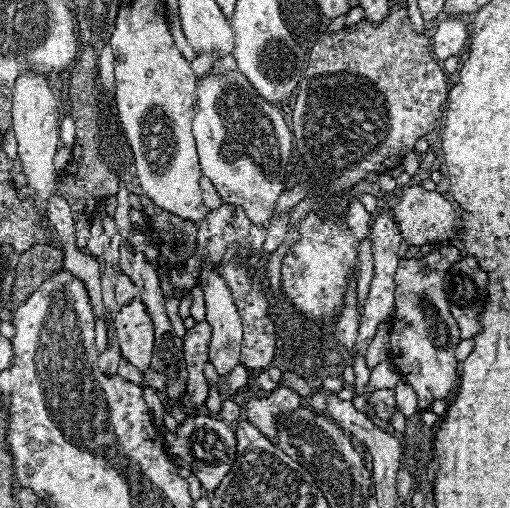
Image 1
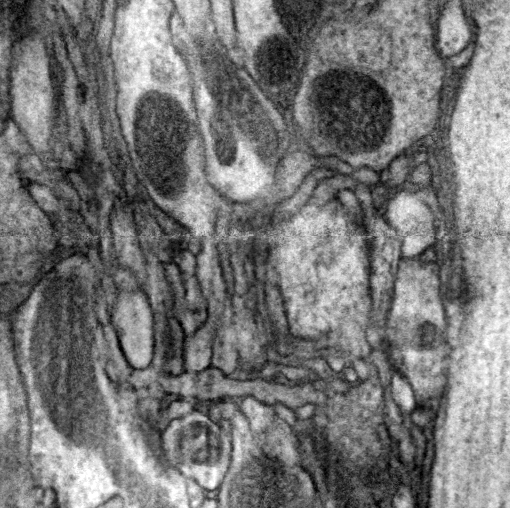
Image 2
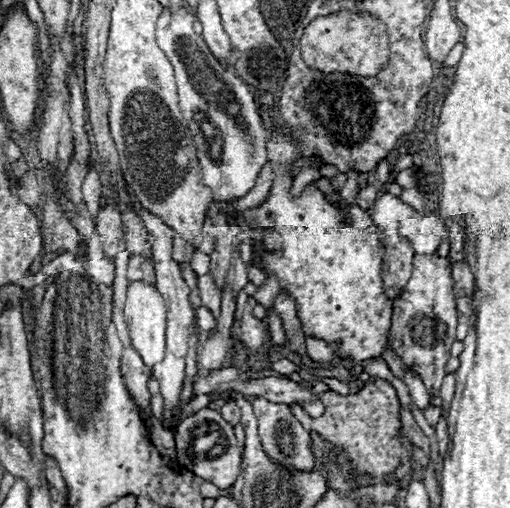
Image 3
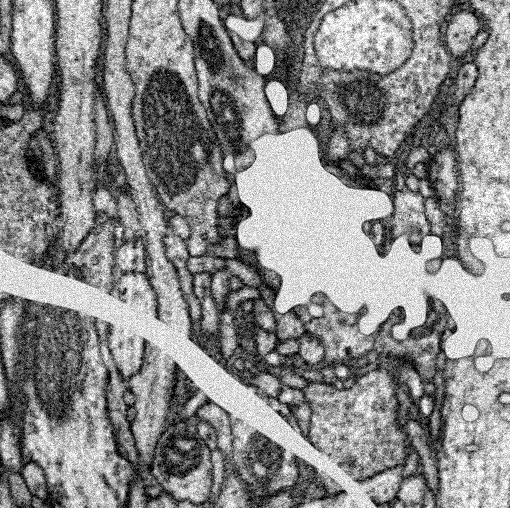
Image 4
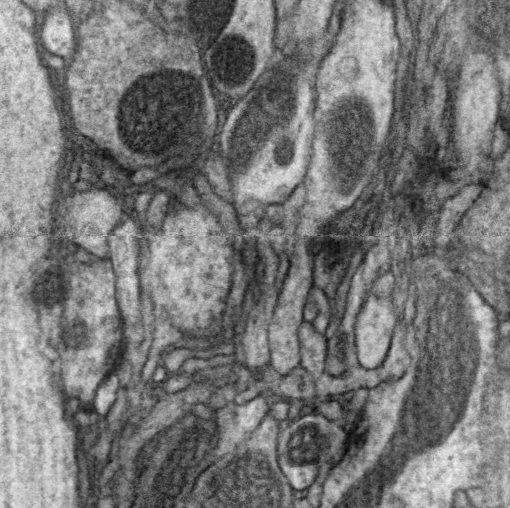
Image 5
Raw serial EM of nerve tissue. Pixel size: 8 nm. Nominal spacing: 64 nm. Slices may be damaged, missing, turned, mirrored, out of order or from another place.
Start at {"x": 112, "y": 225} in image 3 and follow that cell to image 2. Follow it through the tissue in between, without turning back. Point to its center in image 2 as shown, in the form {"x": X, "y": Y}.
{"x": 126, "y": 248}

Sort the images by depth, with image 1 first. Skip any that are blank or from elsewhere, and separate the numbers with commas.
1, 5, 2, 3, 4

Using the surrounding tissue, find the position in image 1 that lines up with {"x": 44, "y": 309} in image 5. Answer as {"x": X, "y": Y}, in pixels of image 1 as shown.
{"x": 465, "y": 309}

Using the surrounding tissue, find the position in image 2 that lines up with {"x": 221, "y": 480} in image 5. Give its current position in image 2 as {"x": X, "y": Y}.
{"x": 288, "y": 480}

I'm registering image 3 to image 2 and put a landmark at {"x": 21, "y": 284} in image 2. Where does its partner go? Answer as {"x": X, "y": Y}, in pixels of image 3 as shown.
{"x": 34, "y": 283}

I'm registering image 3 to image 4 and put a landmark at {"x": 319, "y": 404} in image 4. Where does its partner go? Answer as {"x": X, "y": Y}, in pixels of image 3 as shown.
{"x": 327, "y": 410}

